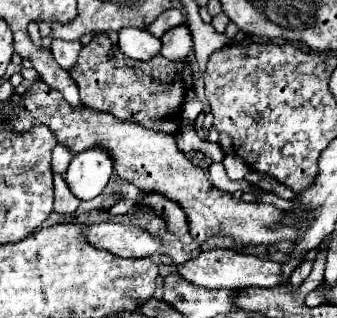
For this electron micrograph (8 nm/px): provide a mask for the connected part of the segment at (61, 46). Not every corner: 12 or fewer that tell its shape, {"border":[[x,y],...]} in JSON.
{"border":[[52,39],[50,51],[60,67],[72,67],[80,43]]}

